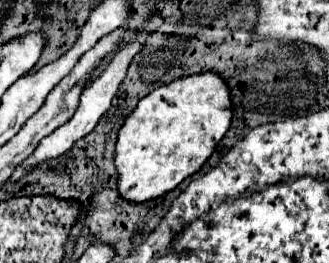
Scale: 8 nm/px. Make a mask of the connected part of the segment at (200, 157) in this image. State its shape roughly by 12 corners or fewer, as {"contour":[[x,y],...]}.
{"contour":[[211,71],[151,91],[117,131],[117,189],[147,203],[227,133]]}

